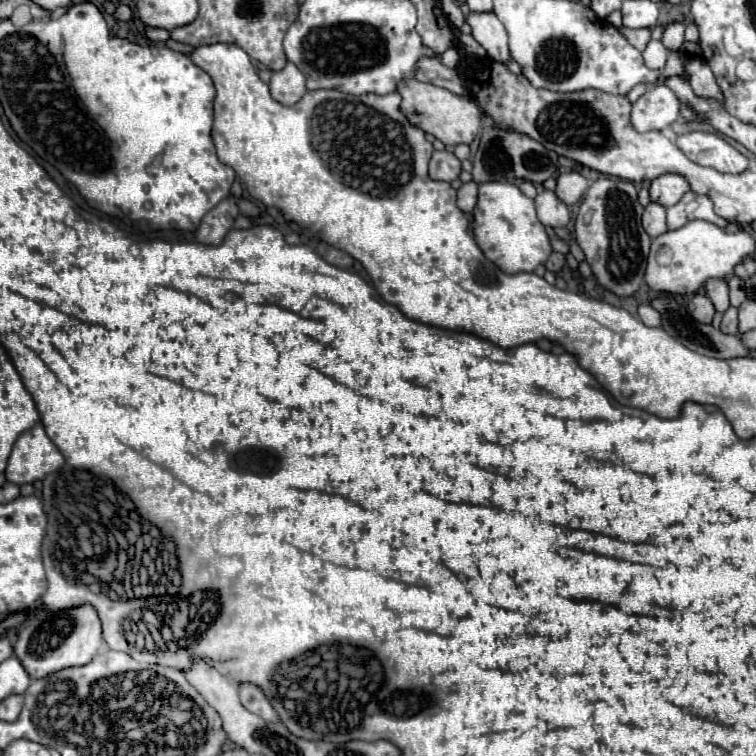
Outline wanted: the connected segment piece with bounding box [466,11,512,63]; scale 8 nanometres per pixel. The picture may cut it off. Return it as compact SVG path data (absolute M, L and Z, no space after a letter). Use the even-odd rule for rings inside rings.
M492 11L482 13L470 13L466 17L466 23L472 27L472 37L486 49L488 57L498 63L508 63L510 51L508 51L508 35L500 19Z

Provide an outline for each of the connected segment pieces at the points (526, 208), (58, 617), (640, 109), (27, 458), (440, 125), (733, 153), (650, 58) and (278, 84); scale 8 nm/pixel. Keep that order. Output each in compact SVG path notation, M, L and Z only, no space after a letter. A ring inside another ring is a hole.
M482 183L474 209L474 237L484 255L506 273L534 271L552 253L546 227L536 217L534 201L514 183Z
M88 603L58 611L58 613L40 613L32 621L24 625L24 629L18 633L18 639L14 643L14 653L26 667L32 679L46 677L54 671L66 669L66 667L80 667L94 659L94 655L102 649L102 623L96 613L96 609Z
M666 85L650 87L632 105L632 125L638 131L670 127L680 117L680 101Z
M36 423L14 443L6 467L6 479L16 485L34 483L36 479L44 479L48 473L54 473L62 465L62 453L46 435L44 425Z
M404 79L398 85L398 93L402 95L402 111L414 125L420 125L426 133L440 139L444 145L460 145L472 143L480 131L482 109L472 97L460 97L450 93L448 89L434 87L430 83L422 83L418 79Z
M682 133L676 145L688 159L702 167L712 167L720 173L742 173L748 169L748 159L716 133Z
M650 41L648 47L644 49L644 63L650 67L650 69L662 69L666 65L666 57L668 57L668 51L666 47L660 43L660 41Z
M286 63L282 71L272 73L270 93L282 105L294 105L306 93L306 77L294 63Z

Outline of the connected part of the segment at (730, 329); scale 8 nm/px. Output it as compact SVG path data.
M728 307L728 311L722 317L720 331L728 333L728 335L736 335L738 333L738 309L736 307Z

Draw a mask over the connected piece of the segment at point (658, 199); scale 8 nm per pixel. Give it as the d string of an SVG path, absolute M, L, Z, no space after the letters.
M666 173L666 175L660 175L652 181L650 185L650 199L654 203L660 203L664 207L672 207L676 205L682 195L690 189L686 177L682 175L674 175L674 173Z

